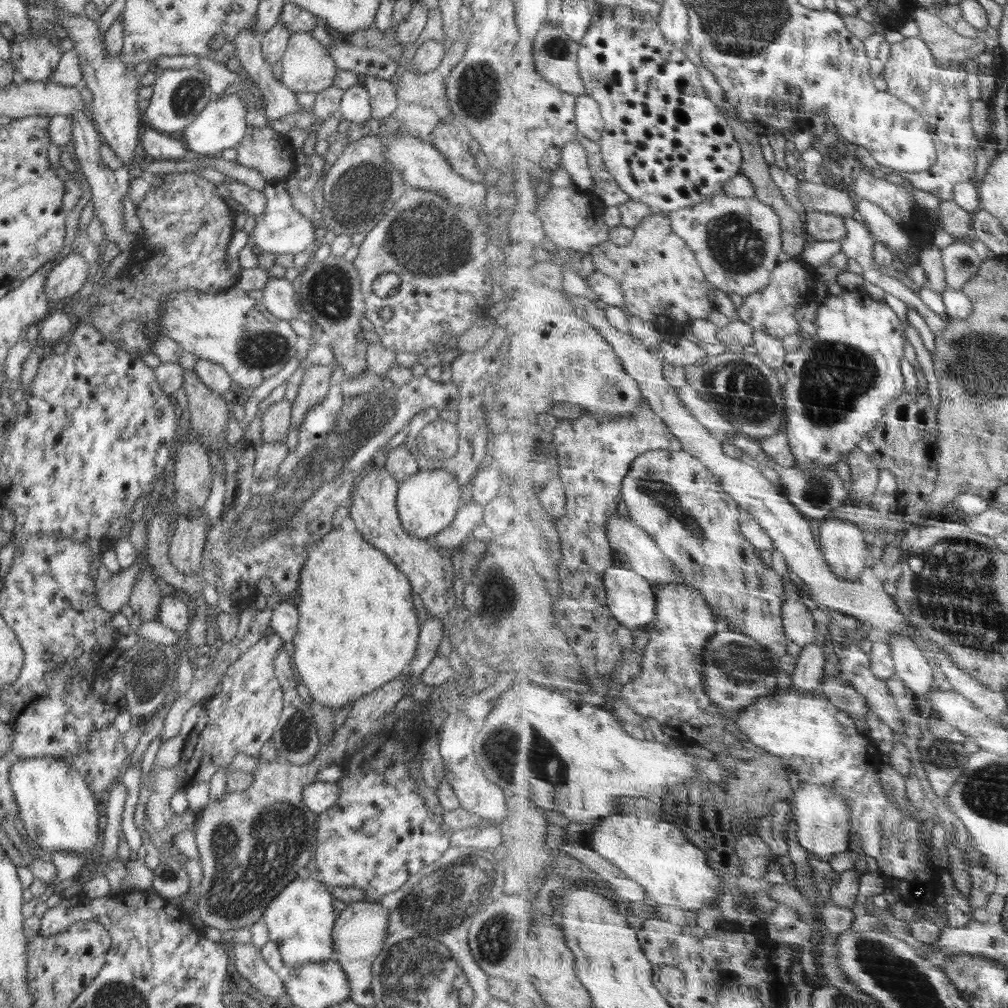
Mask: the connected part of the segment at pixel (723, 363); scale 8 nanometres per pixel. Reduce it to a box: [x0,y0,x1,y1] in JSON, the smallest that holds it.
[686,351,787,439]

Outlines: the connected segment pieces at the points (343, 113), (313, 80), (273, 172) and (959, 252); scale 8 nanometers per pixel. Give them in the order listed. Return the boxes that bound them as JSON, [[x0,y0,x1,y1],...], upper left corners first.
[[337,84,370,127],[281,32,337,93],[235,124,298,181],[942,239,984,290]]

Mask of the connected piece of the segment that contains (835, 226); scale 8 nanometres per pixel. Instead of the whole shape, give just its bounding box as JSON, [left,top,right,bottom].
[806,211,849,241]

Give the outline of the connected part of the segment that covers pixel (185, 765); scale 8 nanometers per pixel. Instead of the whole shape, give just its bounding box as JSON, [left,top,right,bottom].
[145,631,283,831]

